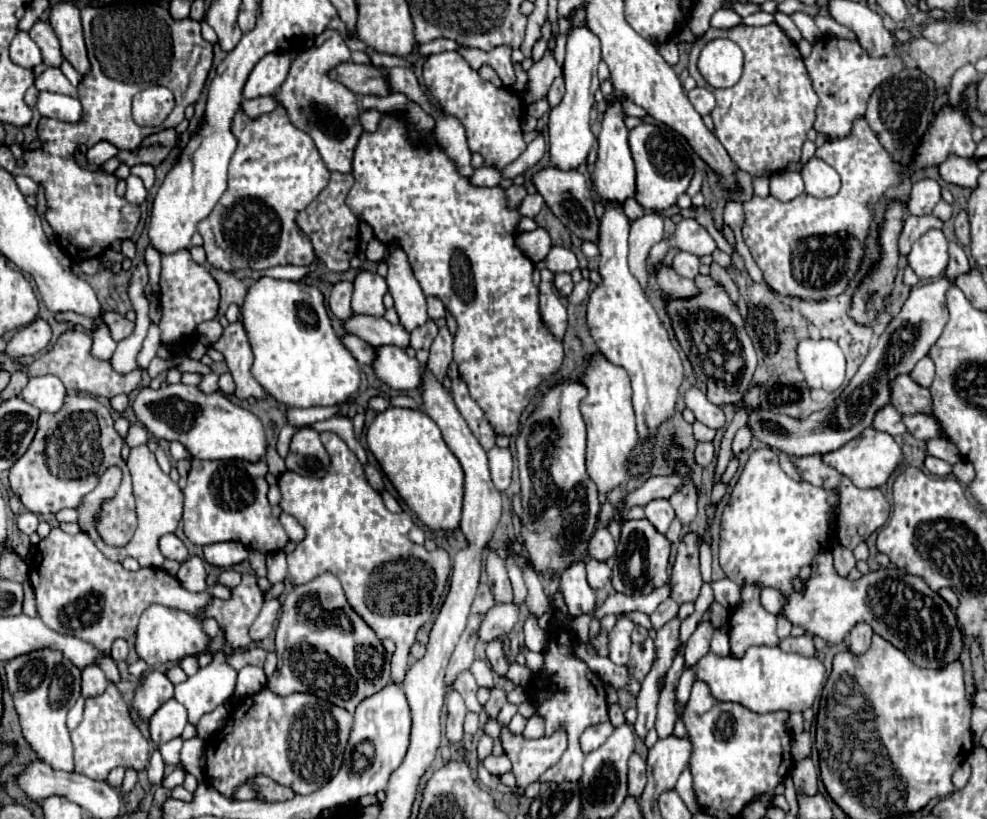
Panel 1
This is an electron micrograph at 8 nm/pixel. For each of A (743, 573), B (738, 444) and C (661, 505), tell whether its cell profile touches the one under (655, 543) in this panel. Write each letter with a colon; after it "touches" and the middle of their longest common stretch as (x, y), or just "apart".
A: apart
B: apart
C: touches (654, 526)

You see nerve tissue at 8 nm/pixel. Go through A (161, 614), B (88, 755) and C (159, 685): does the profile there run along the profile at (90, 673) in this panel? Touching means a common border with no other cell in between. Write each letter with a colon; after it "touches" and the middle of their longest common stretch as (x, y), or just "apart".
A: apart
B: touches (98, 694)
C: apart

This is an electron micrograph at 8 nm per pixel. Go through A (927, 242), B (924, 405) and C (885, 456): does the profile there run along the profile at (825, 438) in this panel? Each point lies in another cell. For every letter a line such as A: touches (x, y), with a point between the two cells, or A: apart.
A: touches (948, 255)
B: touches (892, 382)
C: touches (847, 442)

